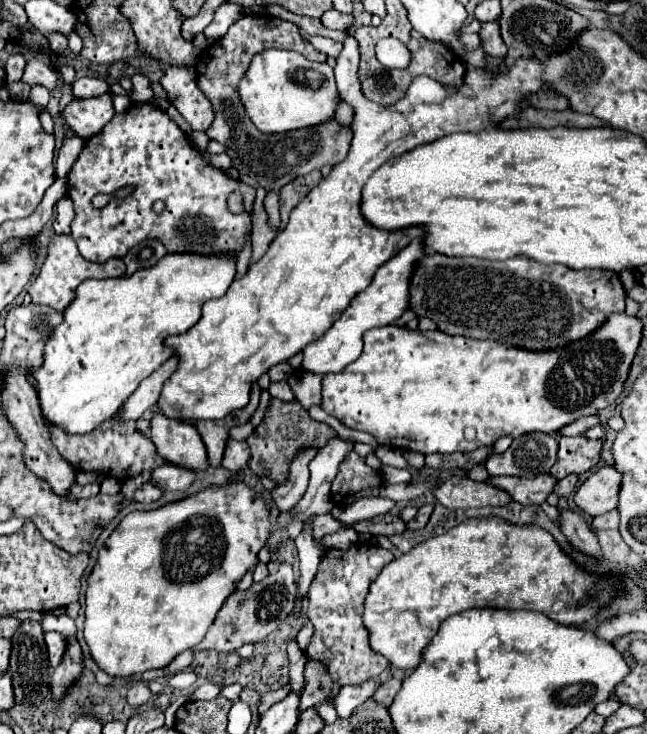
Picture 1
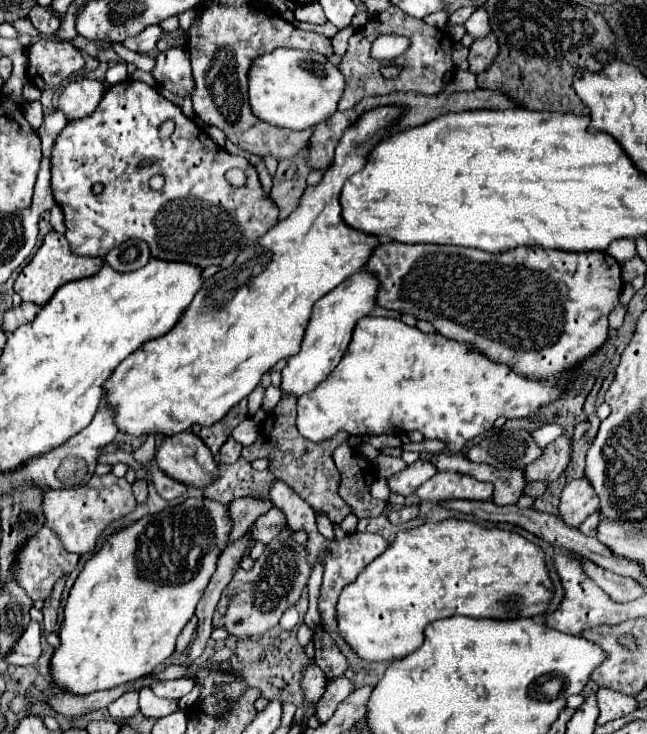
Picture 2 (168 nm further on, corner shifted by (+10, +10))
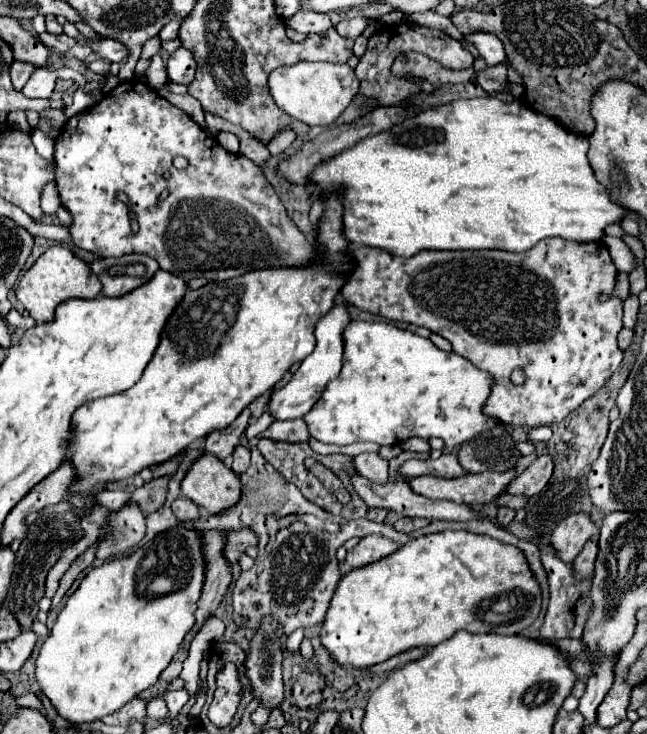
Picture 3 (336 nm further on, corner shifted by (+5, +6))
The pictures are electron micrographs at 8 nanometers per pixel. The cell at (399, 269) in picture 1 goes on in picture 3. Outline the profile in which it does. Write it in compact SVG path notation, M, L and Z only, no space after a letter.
M335 304L327 312L327 316L323 316L315 326L315 338L317 338L315 350L299 364L299 368L293 372L291 380L283 388L273 390L269 402L265 404L265 412L269 412L275 420L289 420L289 418L301 418L303 414L307 414L313 408L313 404L321 396L321 390L327 386L327 382L337 378L339 372L341 372L343 330L345 330L347 324L349 324L347 308L343 304Z

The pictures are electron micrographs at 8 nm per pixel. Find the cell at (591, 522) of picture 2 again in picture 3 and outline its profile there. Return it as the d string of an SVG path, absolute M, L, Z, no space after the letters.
M593 536L585 548L581 550L581 554L577 556L577 560L573 562L573 572L575 572L575 578L577 580L585 580L593 574L593 564L595 564L595 556L597 556L597 538Z

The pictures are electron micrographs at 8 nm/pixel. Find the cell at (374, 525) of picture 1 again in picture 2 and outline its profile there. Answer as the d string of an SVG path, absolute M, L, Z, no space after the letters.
M290 396L290 398L282 398L278 402L278 406L274 408L274 412L264 420L256 442L242 450L242 458L248 462L254 462L258 458L268 458L270 460L268 470L280 482L286 482L314 510L328 512L332 522L342 522L352 510L338 496L340 476L338 476L338 470L332 462L332 452L336 446L340 446L346 440L348 440L346 432L338 432L334 438L328 438L322 442L310 442L308 438L300 436L300 432L296 428L296 396Z

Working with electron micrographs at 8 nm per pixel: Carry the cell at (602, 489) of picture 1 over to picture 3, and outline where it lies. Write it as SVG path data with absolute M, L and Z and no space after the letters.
M589 514L567 516L553 530L553 534L551 534L551 548L555 550L555 554L565 564L573 564L573 560L581 552L583 544L591 536L595 536L597 532L599 532L599 528L593 524L593 520L591 520Z

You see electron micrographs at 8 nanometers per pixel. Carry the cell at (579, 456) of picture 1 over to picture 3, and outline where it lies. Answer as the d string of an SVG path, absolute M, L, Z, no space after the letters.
M539 456L525 472L521 472L507 488L507 494L521 494L521 496L535 496L545 488L553 474L553 460L549 456Z

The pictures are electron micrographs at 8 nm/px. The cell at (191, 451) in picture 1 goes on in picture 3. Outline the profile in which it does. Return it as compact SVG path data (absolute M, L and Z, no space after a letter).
M203 454L181 482L183 496L205 508L209 514L221 514L241 498L241 482L217 456Z

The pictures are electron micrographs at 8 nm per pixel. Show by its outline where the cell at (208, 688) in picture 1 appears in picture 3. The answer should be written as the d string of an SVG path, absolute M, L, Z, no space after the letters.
M185 690L165 692L163 698L165 698L165 702L167 702L167 708L169 708L169 714L171 714L171 716L177 716L179 710L181 710L181 708L187 704L187 700L189 700L189 696L187 696Z

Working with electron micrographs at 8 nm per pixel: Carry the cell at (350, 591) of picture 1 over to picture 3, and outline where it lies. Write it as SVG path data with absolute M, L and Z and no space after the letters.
M369 534L369 536L363 536L359 540L359 544L347 552L347 562L341 564L341 574L353 570L353 568L359 568L359 566L365 566L365 564L371 564L371 562L377 562L389 554L393 554L399 546L389 540L389 538L383 538L379 534Z

